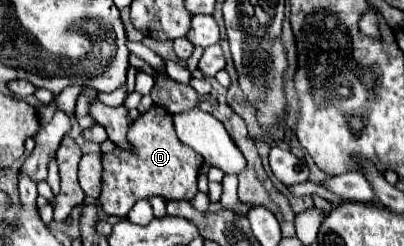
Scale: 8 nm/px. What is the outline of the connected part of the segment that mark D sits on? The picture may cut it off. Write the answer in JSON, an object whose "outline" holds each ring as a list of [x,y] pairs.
{"outline":[[[152,106],[148,112],[140,114],[136,122],[128,128],[128,140],[132,150],[114,148],[108,154],[102,154],[102,194],[100,206],[108,216],[126,218],[130,208],[142,200],[160,196],[164,200],[186,200],[190,202],[196,192],[198,170],[204,164],[192,148],[182,144],[174,132],[172,114],[160,106]]]}

